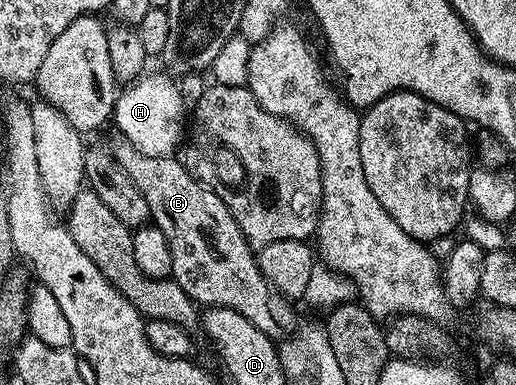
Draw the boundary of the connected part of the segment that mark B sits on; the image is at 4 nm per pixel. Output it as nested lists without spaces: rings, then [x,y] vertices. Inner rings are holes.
[[[116,135],[113,141],[110,141],[110,148],[114,159],[119,163],[121,171],[126,175],[130,175],[130,179],[134,183],[134,187],[138,187],[138,191],[146,199],[146,207],[148,208],[148,216],[151,224],[159,227],[162,235],[166,235],[166,243],[170,243],[170,263],[172,264],[171,280],[178,283],[178,287],[182,287],[182,291],[186,291],[186,295],[190,295],[190,299],[196,302],[200,307],[230,307],[230,311],[238,311],[242,315],[246,315],[246,319],[250,319],[250,323],[254,323],[254,327],[258,327],[258,331],[262,331],[266,336],[273,339],[283,339],[297,328],[296,321],[296,305],[285,297],[276,288],[273,288],[271,282],[264,277],[257,261],[257,254],[254,252],[253,246],[242,235],[242,231],[238,227],[238,223],[234,219],[234,215],[230,215],[230,211],[226,207],[226,203],[222,203],[222,199],[218,199],[218,195],[214,195],[214,191],[210,191],[202,184],[196,181],[194,175],[190,175],[190,171],[186,168],[183,160],[177,159],[175,156],[159,157],[158,155],[146,155],[138,150],[127,140],[127,138]]]

